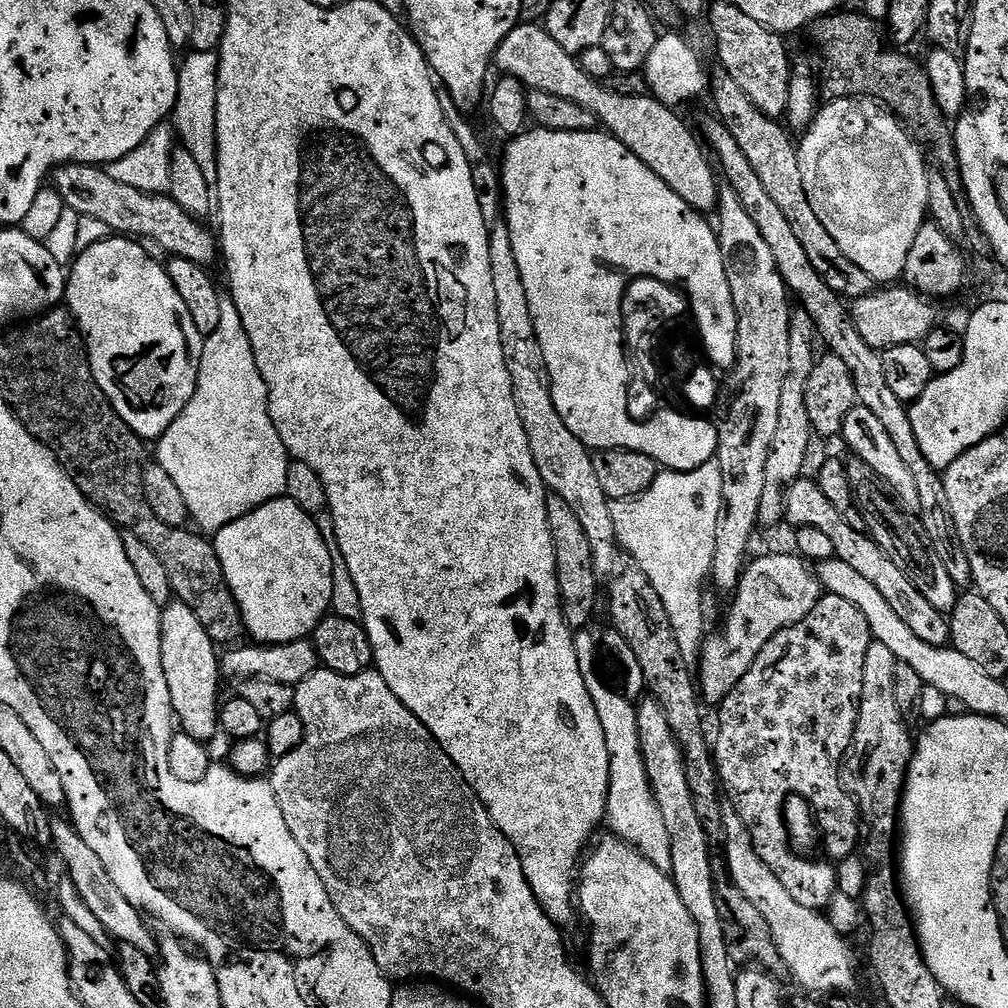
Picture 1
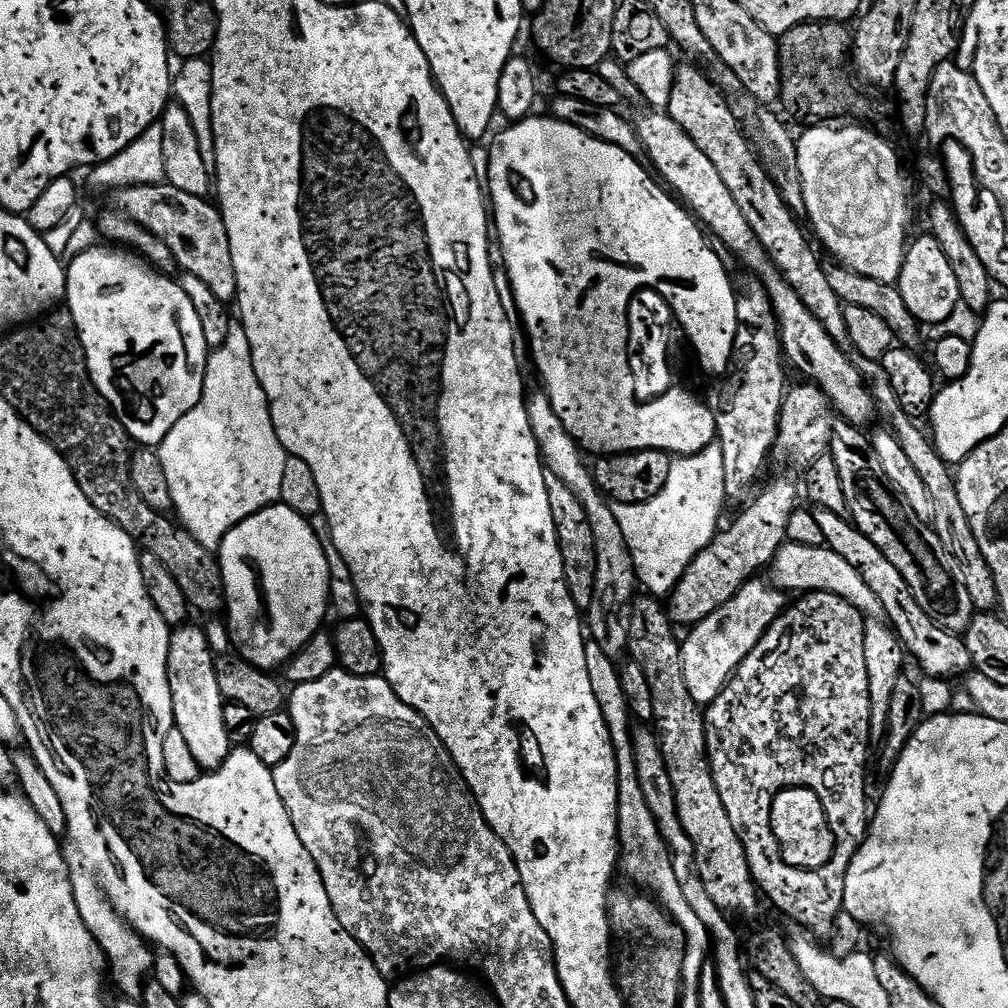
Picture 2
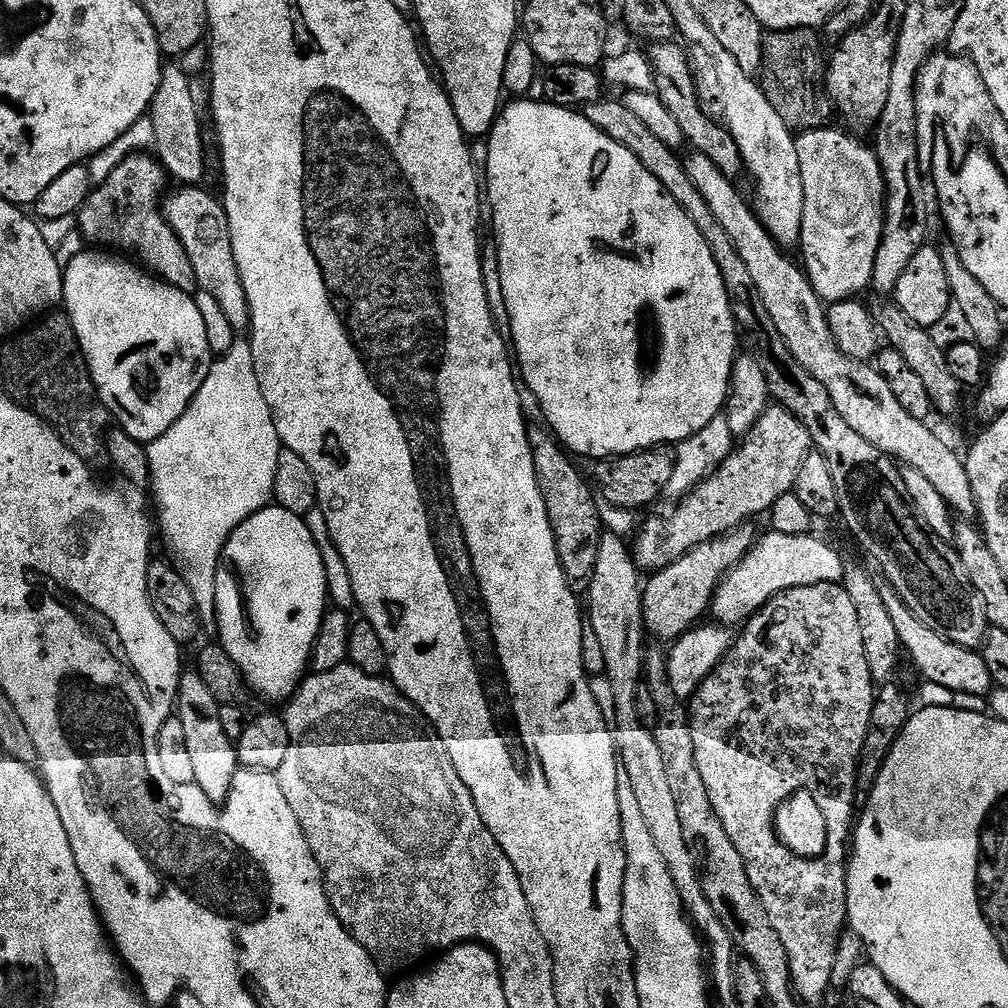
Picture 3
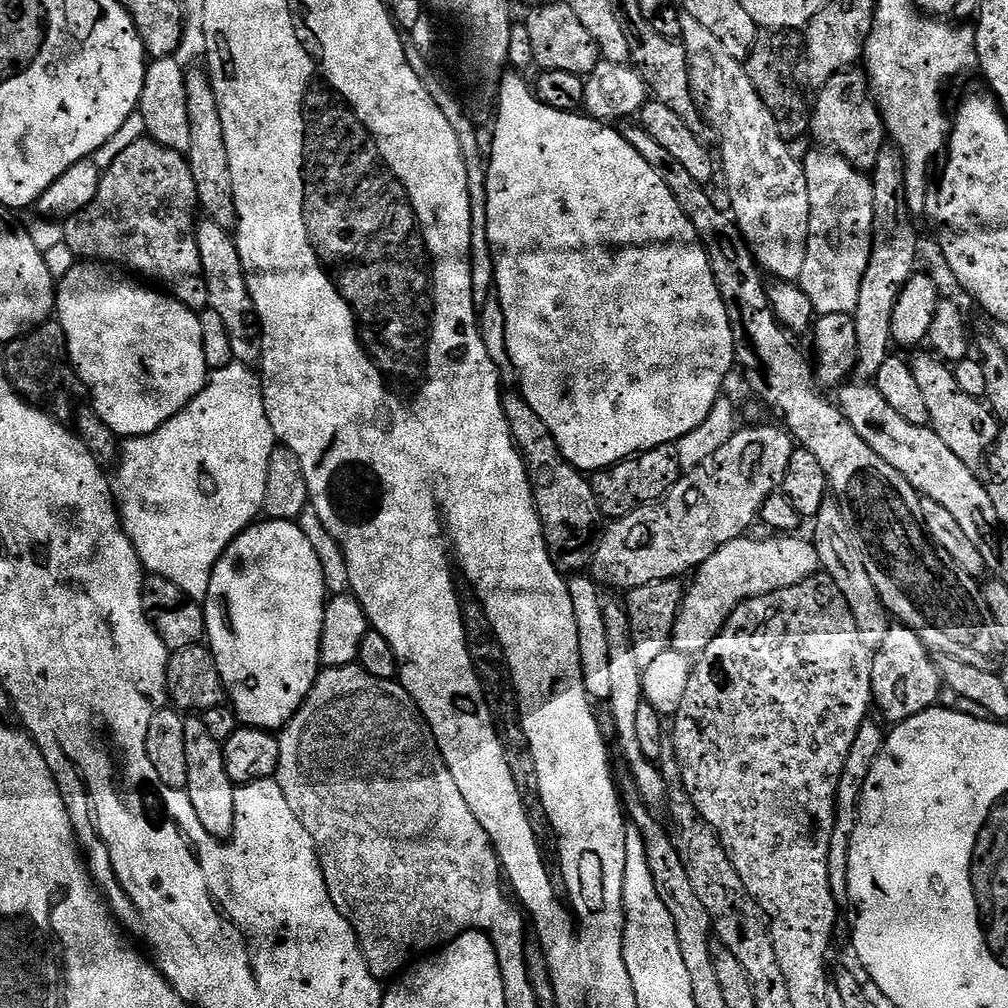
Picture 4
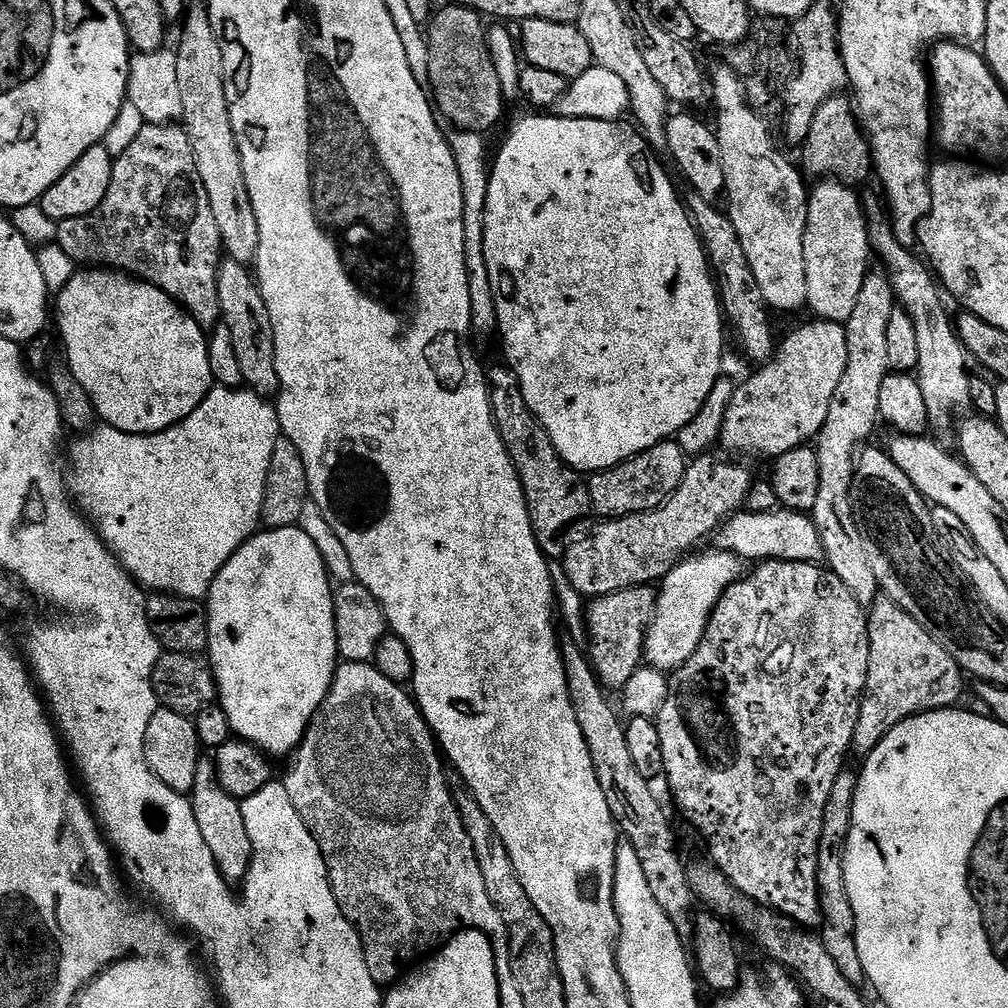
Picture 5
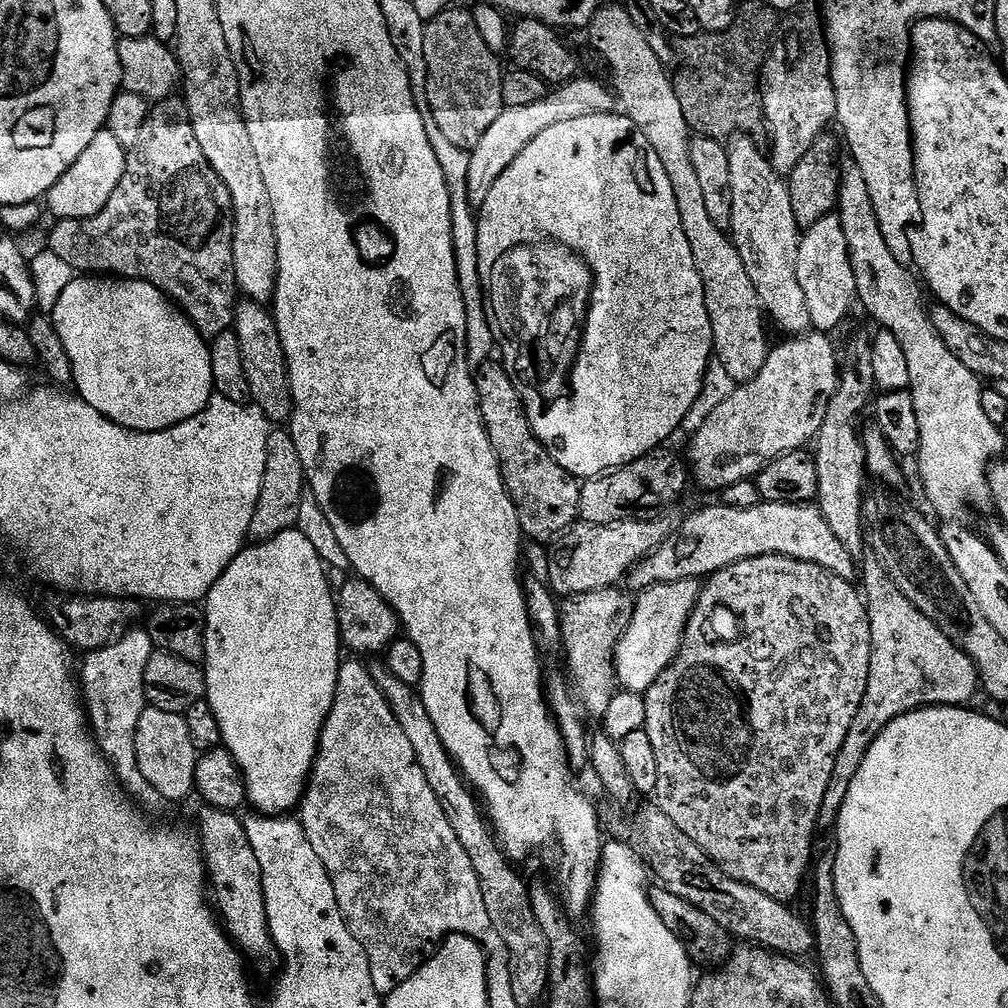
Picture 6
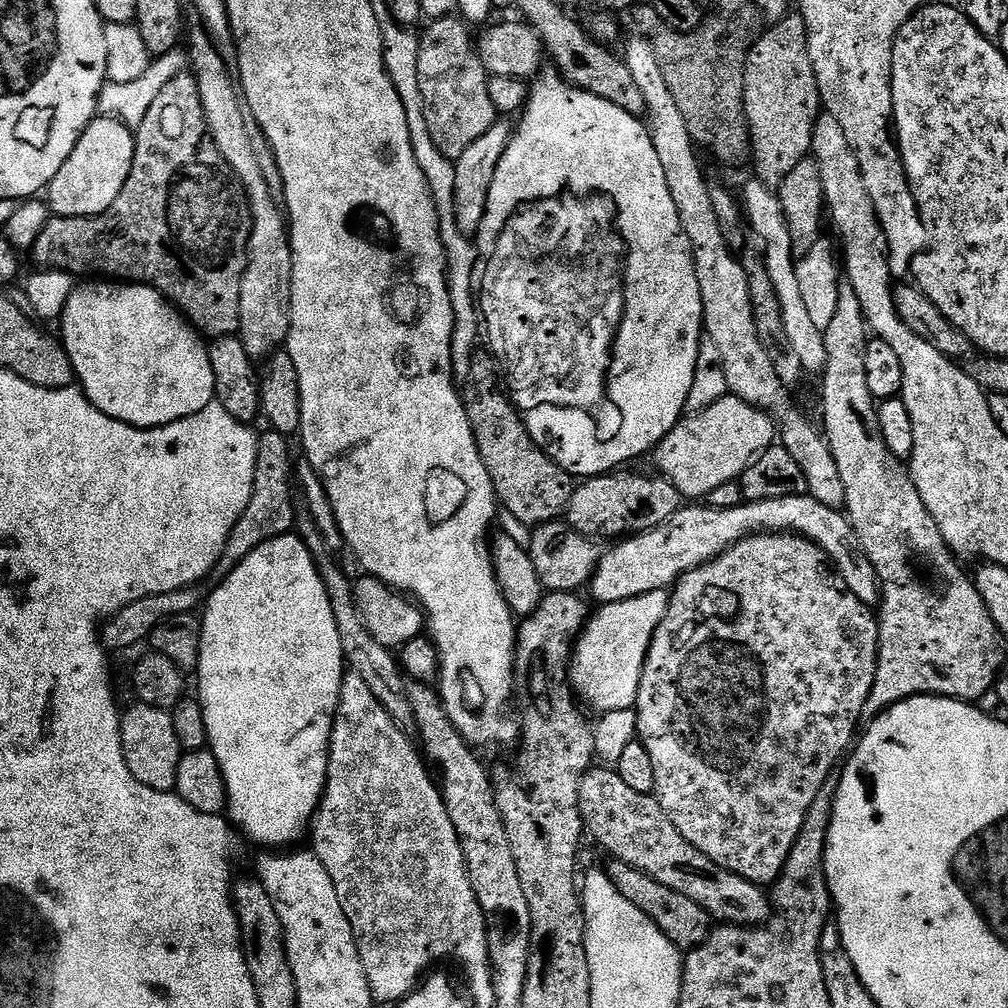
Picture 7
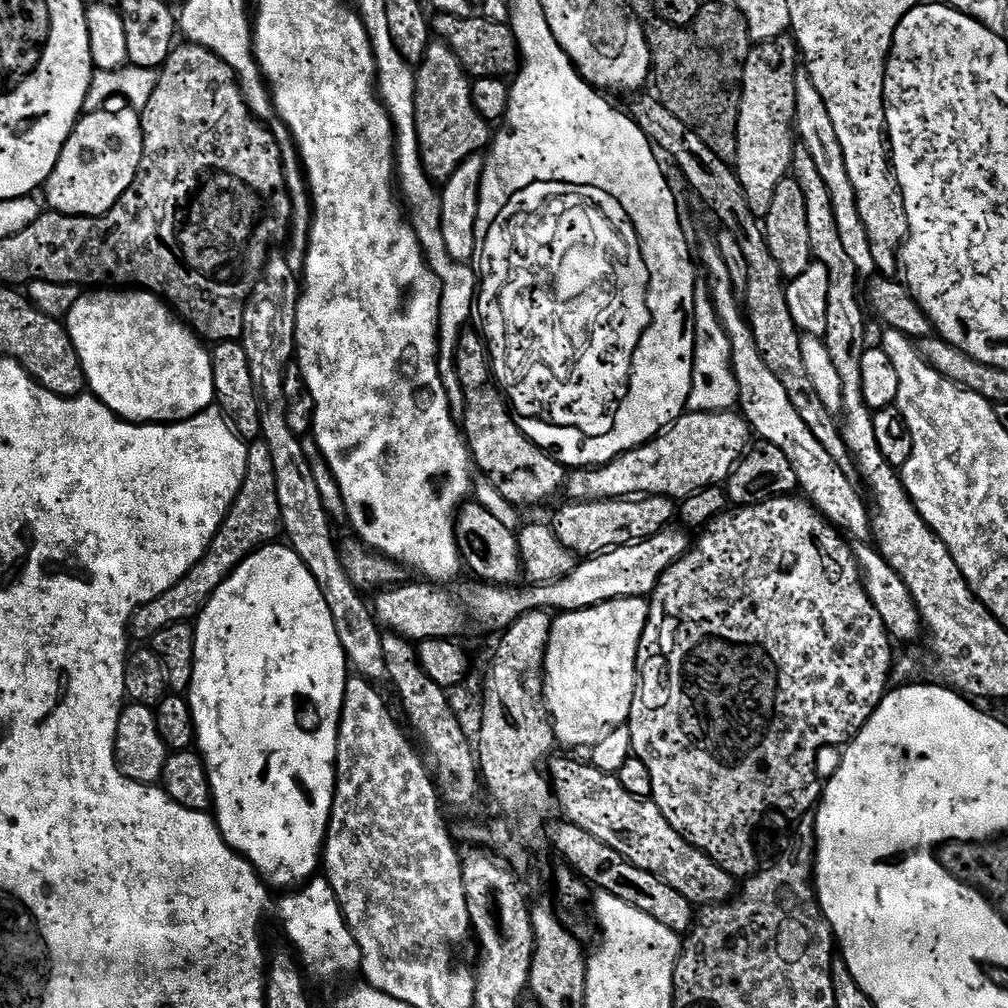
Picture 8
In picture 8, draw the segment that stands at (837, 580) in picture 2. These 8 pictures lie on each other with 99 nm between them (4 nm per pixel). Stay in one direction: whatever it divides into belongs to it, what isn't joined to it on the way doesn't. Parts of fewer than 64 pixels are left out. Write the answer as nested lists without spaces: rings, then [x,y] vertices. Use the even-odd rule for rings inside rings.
[[[643,596],[602,602],[577,612],[562,612],[553,619],[544,655],[544,699],[552,714],[557,745],[590,750],[615,728],[623,728],[630,718],[638,687],[636,658],[640,639],[648,621],[649,601]]]

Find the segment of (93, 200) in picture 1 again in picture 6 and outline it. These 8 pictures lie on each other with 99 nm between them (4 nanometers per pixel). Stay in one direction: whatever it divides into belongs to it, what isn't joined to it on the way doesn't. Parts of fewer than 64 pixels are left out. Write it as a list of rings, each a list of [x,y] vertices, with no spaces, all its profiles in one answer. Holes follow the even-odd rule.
[[[247,298],[241,299],[241,301],[241,304],[239,301],[234,308],[234,331],[242,354],[242,366],[246,370],[248,395],[254,401],[255,407],[259,408],[273,425],[280,426],[283,425],[280,424],[283,420],[285,423],[292,415],[292,399],[288,390],[288,370],[284,363],[284,348],[281,347],[280,335],[276,332],[276,321],[273,313],[266,312],[263,305]]]

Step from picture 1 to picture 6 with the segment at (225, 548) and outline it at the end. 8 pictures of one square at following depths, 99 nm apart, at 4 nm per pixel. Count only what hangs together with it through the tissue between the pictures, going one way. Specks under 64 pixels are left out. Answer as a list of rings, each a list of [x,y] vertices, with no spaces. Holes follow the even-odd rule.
[[[299,527],[286,530],[274,538],[253,543],[230,562],[230,566],[218,578],[215,586],[208,591],[204,609],[204,658],[202,661],[202,677],[207,688],[206,703],[216,715],[220,727],[220,739],[227,755],[231,756],[241,777],[249,805],[253,804],[257,813],[266,816],[283,817],[299,805],[309,776],[312,774],[312,763],[316,760],[316,747],[320,744],[320,731],[332,709],[338,686],[338,674],[342,663],[342,641],[340,639],[340,623],[336,617],[336,601],[334,588],[328,585],[328,576],[324,573],[324,564],[320,561],[320,552],[316,544],[300,532]]]

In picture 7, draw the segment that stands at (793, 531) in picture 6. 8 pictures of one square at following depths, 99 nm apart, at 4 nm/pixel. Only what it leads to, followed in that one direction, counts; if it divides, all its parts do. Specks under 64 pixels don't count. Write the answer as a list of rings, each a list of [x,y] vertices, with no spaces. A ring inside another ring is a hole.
[[[700,506],[681,507],[667,524],[643,536],[621,539],[613,552],[605,551],[590,581],[595,603],[617,604],[642,594],[671,589],[688,572],[710,563],[724,552],[729,540],[726,533],[720,532],[721,513],[708,506],[696,507]]]

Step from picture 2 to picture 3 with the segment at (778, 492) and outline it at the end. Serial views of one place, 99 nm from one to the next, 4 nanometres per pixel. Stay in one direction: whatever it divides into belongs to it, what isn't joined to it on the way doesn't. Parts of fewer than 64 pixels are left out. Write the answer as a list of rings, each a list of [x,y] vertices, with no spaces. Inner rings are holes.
[[[741,526],[724,536],[707,540],[694,551],[678,558],[678,562],[674,562],[669,568],[662,568],[649,575],[642,588],[644,628],[649,633],[652,631],[658,639],[668,640],[667,642],[675,642],[685,632],[692,631],[711,609],[712,597],[715,596],[716,587],[724,579],[724,575],[739,560],[743,560],[757,539],[758,532],[752,526]]]

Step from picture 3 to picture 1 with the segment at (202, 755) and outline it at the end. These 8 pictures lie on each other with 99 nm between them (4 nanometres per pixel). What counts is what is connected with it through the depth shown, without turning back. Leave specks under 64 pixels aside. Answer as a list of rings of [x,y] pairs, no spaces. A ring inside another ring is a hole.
[[[173,602],[161,611],[160,633],[162,674],[166,674],[166,686],[170,690],[175,719],[183,732],[190,734],[190,738],[211,741],[211,736],[218,732],[218,709],[222,703],[222,660],[218,655],[217,645],[212,643],[202,622],[198,622],[194,610],[179,602]]]

